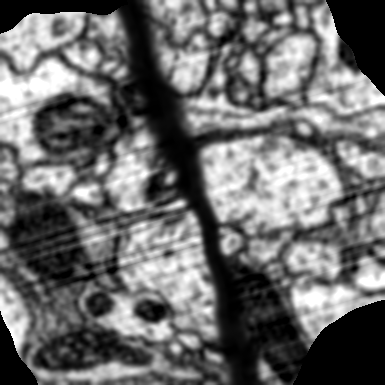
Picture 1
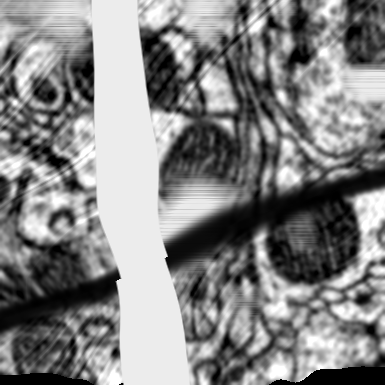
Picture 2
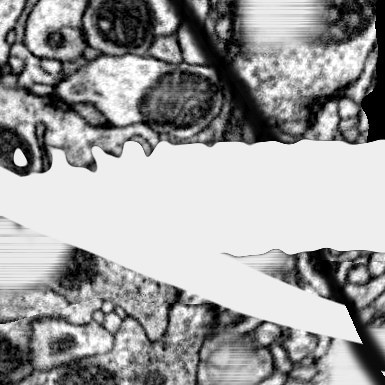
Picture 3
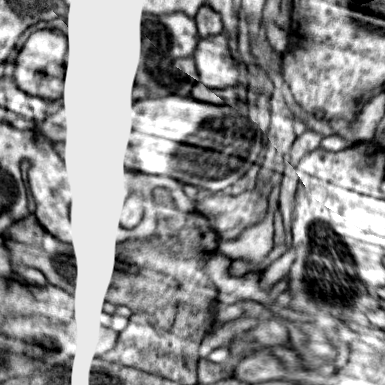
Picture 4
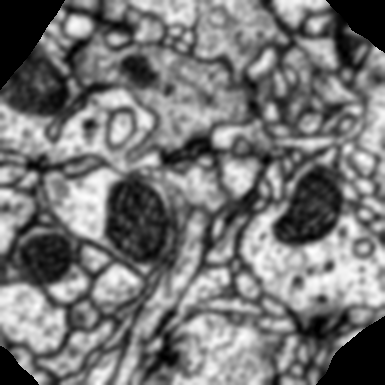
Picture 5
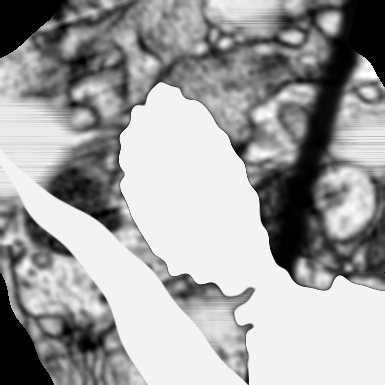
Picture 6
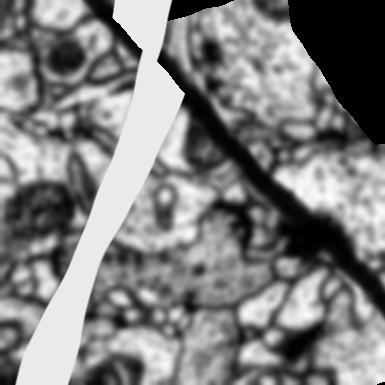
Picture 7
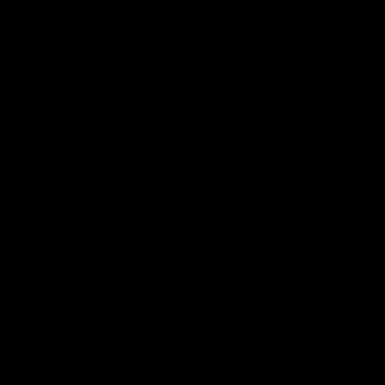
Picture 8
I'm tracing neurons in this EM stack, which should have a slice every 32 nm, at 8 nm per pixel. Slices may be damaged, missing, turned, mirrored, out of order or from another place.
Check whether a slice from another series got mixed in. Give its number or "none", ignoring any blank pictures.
1

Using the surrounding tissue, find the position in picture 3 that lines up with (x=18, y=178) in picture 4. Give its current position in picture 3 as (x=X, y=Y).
(x=34, y=143)

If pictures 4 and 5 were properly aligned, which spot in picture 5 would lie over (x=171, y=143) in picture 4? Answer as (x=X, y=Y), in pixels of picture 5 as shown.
(x=101, y=197)

